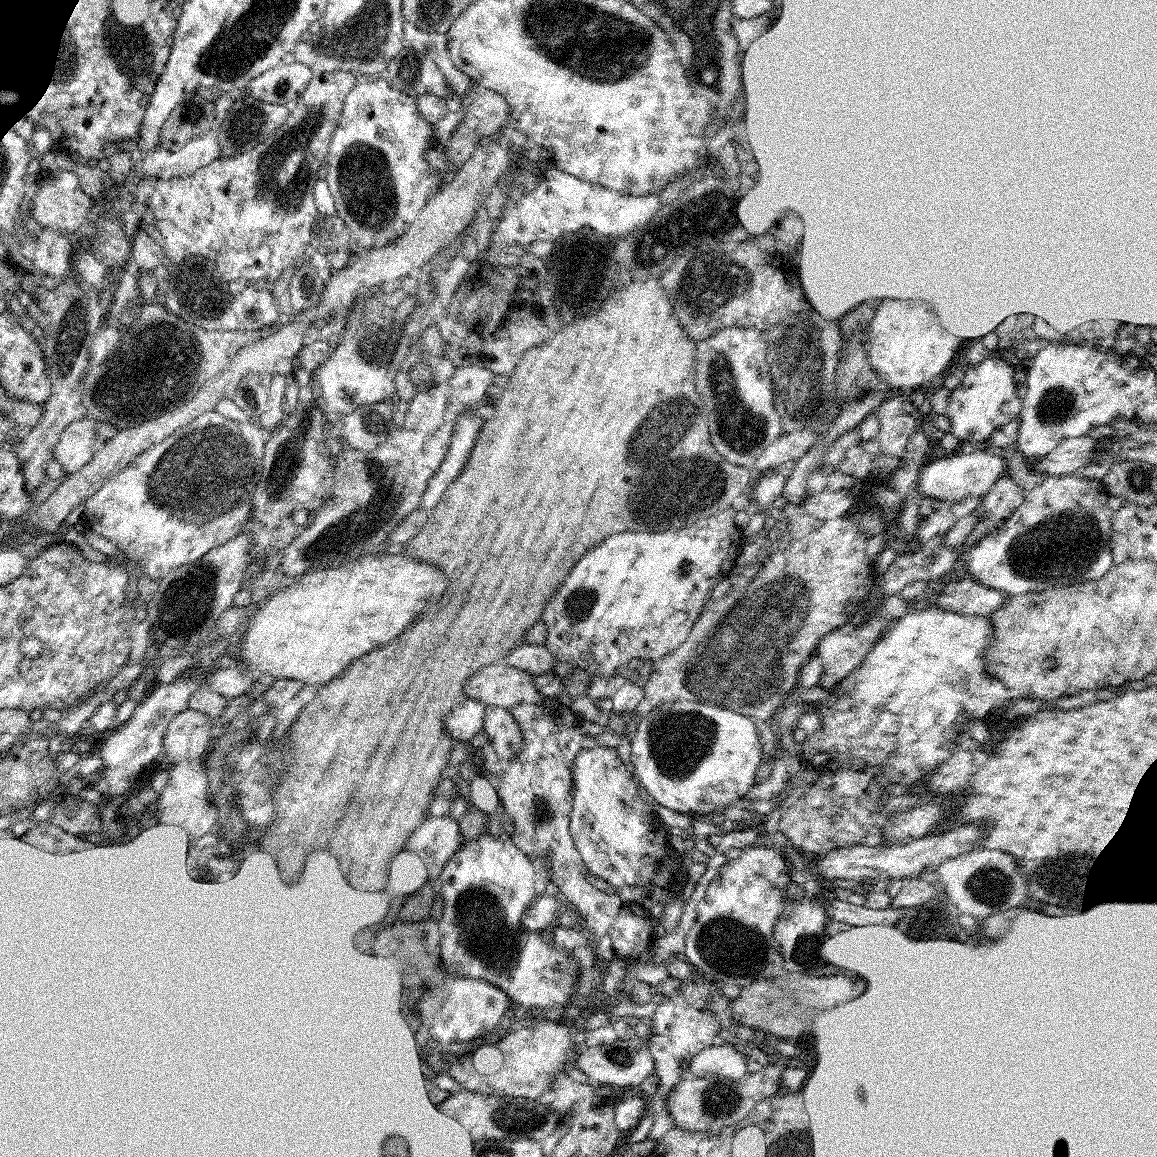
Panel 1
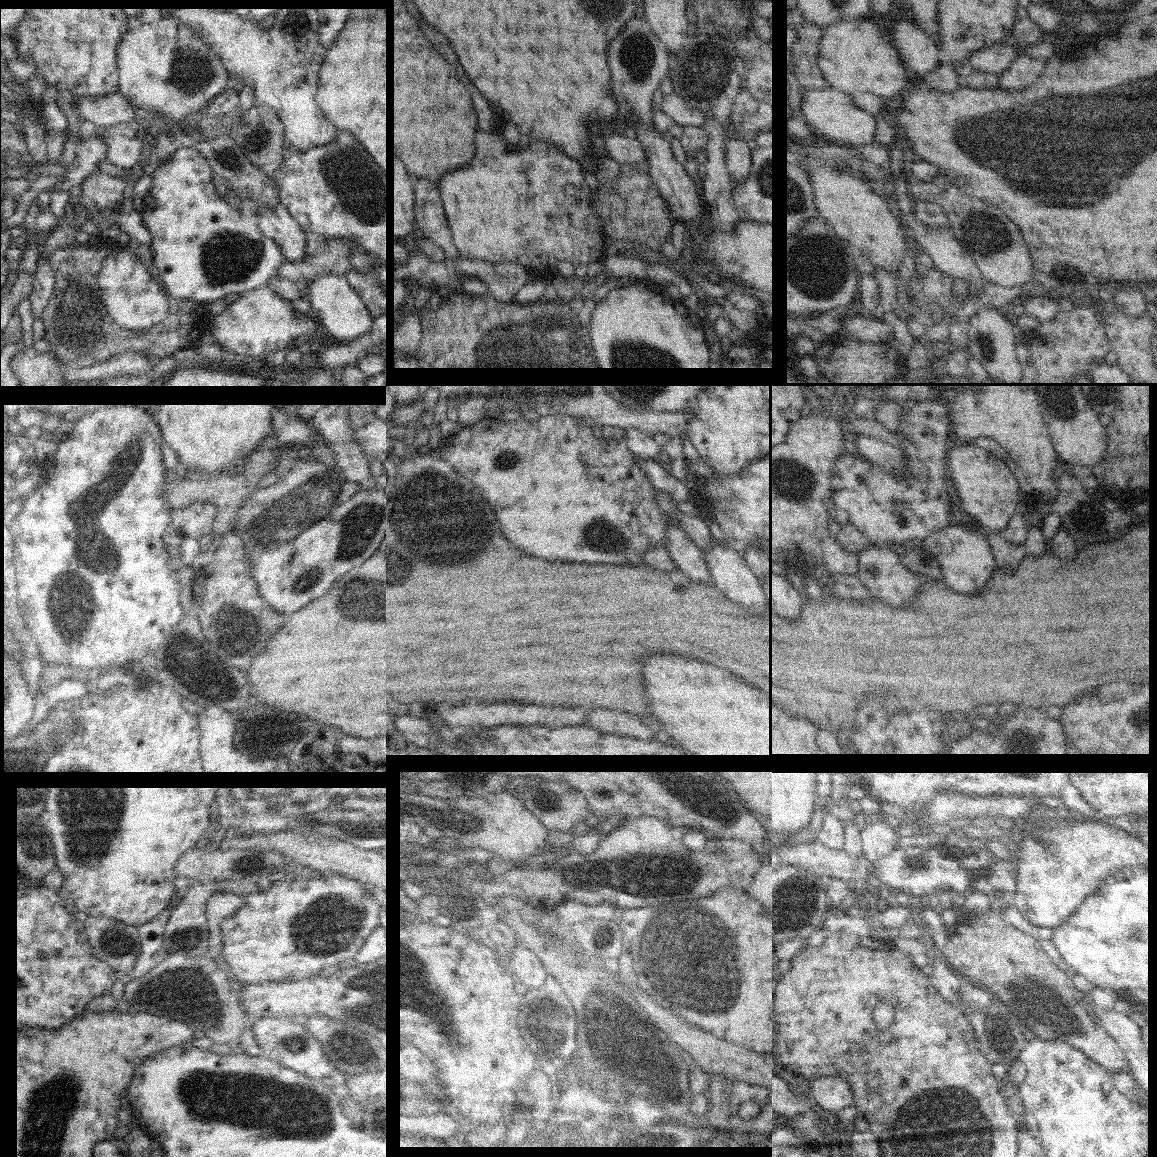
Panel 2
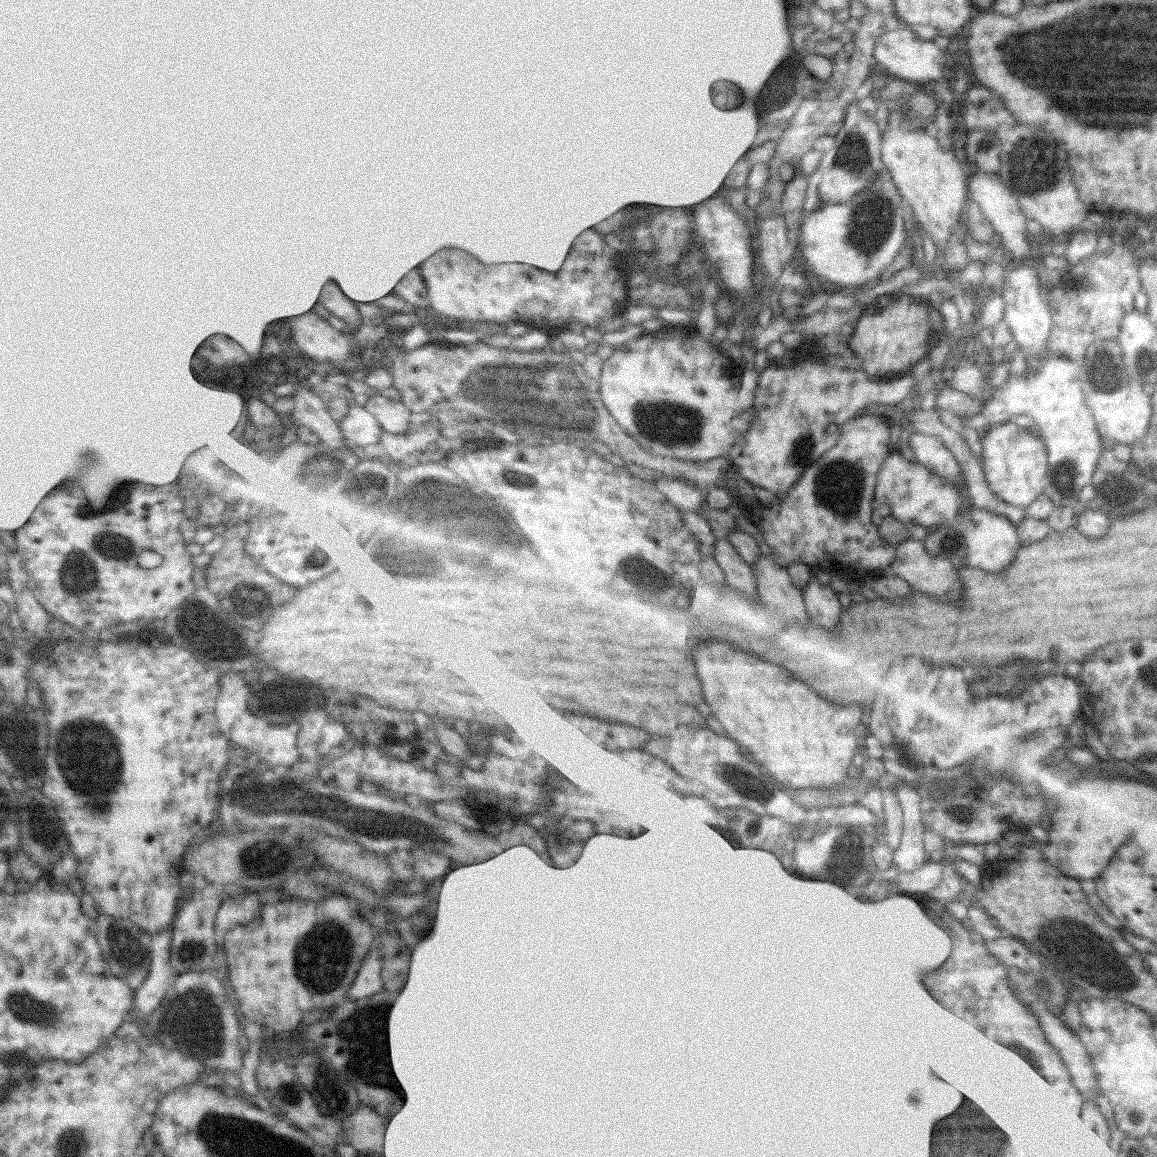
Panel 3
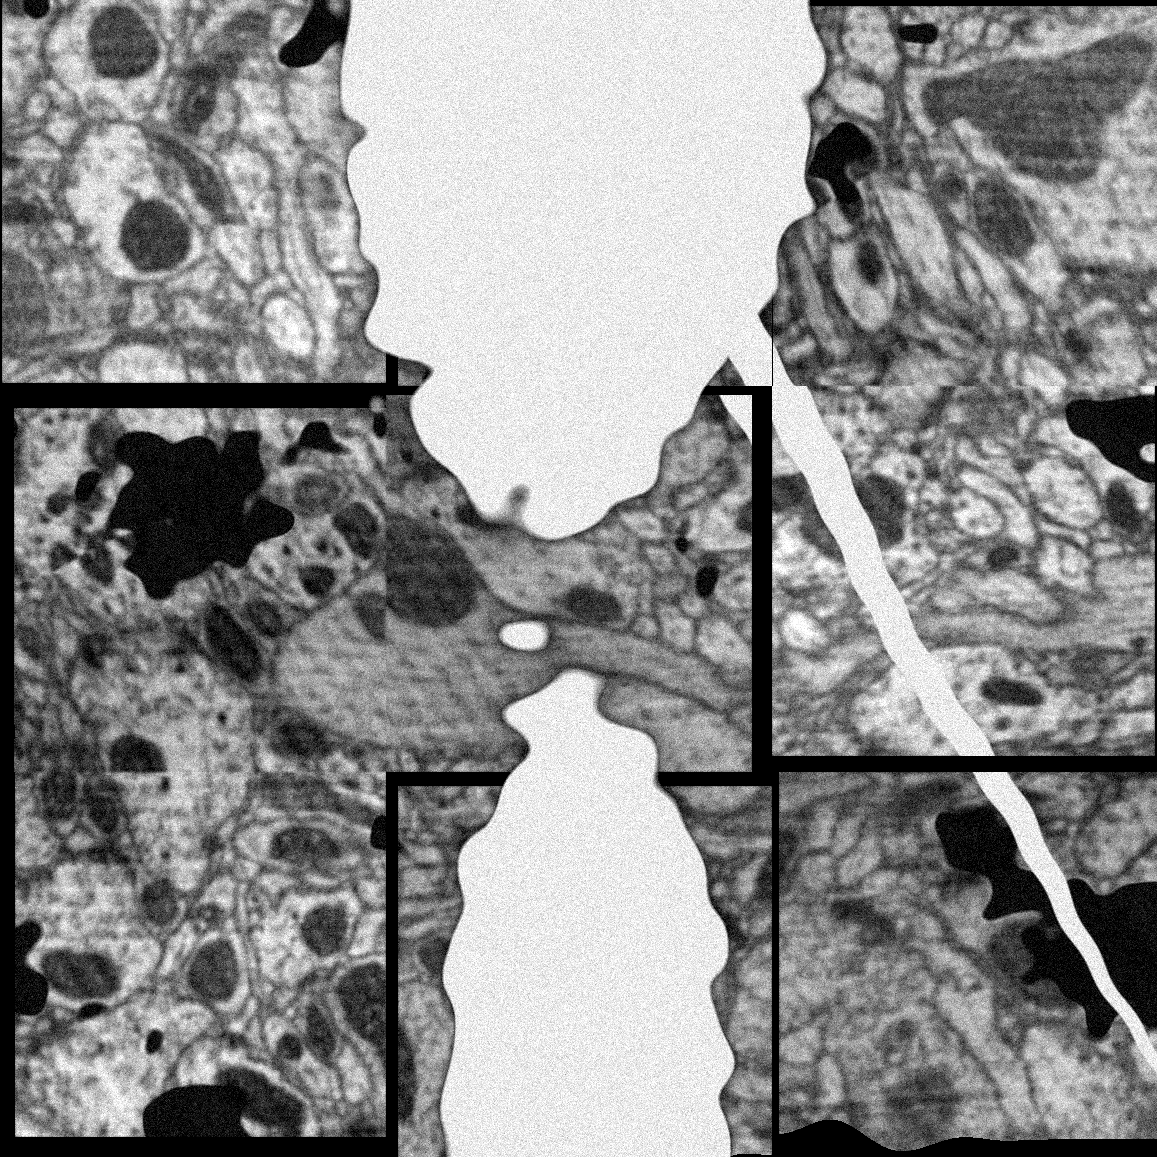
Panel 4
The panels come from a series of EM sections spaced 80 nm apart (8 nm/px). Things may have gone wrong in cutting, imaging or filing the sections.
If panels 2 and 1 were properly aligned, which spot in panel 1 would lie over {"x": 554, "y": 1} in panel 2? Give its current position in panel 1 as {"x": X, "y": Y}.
{"x": 1076, "y": 825}

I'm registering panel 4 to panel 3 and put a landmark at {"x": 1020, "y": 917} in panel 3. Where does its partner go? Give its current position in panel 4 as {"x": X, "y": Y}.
{"x": 985, "y": 928}

